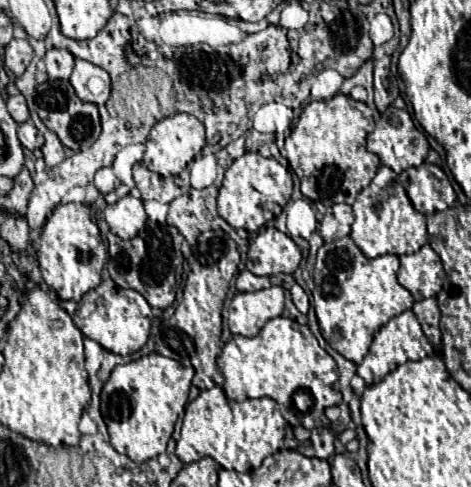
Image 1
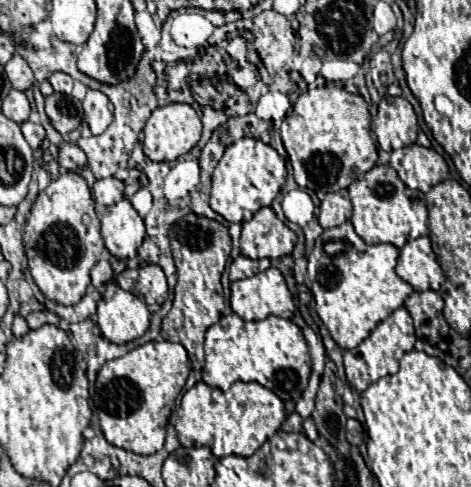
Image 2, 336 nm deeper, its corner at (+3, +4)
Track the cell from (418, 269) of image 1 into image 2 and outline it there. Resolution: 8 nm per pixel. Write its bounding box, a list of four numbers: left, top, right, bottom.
[396,236,444,292]

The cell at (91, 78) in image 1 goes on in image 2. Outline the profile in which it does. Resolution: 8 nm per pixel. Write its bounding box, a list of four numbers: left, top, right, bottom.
[84,90,112,136]

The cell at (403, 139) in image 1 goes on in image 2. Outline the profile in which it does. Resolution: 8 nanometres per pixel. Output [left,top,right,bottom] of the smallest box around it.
[372,96,418,150]

